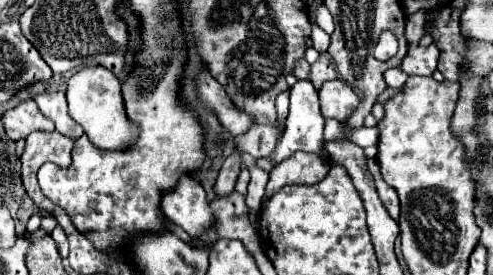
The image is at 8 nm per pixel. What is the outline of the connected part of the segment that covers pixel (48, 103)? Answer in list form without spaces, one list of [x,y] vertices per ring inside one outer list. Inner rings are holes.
[[[45,92],[45,94],[39,94],[35,98],[35,102],[37,102],[39,110],[49,120],[53,120],[57,132],[61,132],[63,136],[69,136],[73,140],[77,140],[77,138],[83,136],[83,128],[75,120],[71,120],[71,116],[67,112],[65,92]]]

